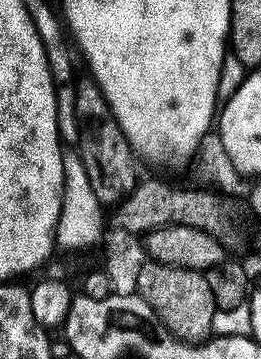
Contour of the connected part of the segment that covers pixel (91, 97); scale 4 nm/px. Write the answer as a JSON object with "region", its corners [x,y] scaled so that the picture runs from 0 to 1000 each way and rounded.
{"region":[[[352,217],[299,220],[284,231],[284,323],[299,357],[287,418],[318,451],[318,474],[333,474],[333,507],[349,507],[349,532],[395,574],[464,568],[525,524],[533,446],[487,396],[456,340],[441,340],[410,295],[410,273],[395,273],[387,242]]]}

